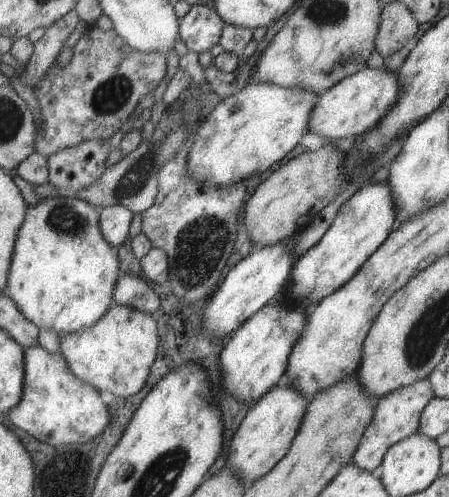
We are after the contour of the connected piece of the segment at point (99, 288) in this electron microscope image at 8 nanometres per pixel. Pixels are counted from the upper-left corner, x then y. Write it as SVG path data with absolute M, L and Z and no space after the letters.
M53 195L52 197L38 198L39 202L34 206L27 205L24 214L24 220L20 227L16 230L14 245L12 246L10 263L7 271L6 287L3 292L19 307L25 318L28 318L37 328L47 328L54 330L58 334L70 333L89 326L95 322L96 318L100 317L110 306L115 303L112 301L111 293L115 281L117 280L118 259L115 253L115 248L109 246L109 243L103 238L98 225L99 210L83 199L74 198L67 195Z

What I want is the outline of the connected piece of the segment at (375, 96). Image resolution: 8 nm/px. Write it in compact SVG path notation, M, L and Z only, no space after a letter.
M365 66L355 74L342 78L318 95L307 121L308 132L326 140L356 137L365 132L381 121L382 116L393 106L398 93L396 76L396 72L387 72L385 68Z

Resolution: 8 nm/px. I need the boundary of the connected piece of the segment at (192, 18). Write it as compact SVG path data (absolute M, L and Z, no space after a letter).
M195 4L180 18L179 37L188 51L199 54L211 50L219 42L223 24L212 7Z

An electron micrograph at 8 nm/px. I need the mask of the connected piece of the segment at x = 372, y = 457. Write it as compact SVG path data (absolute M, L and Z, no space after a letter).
M425 378L409 386L392 390L389 394L379 398L372 414L372 420L365 428L353 453L352 463L367 472L377 468L381 464L383 455L392 444L417 432L421 411L433 396L430 382Z

